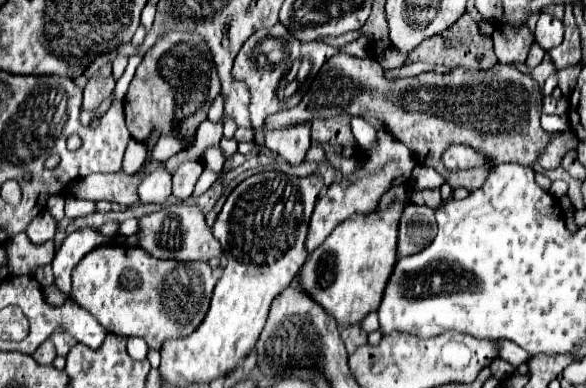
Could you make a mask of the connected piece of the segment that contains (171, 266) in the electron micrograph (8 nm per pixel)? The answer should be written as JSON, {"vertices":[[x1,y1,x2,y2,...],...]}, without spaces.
{"vertices":[[100,245,74,267,70,297,90,311,106,331,138,335,148,347,160,349,166,339,190,335,200,325,220,275,220,267,212,269,202,261,152,259,140,247]]}

